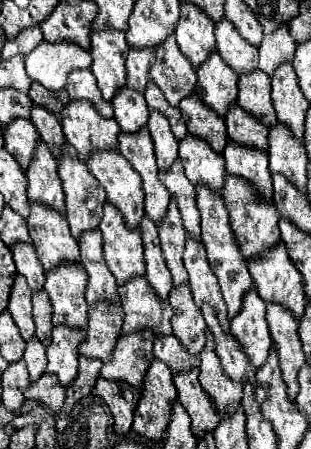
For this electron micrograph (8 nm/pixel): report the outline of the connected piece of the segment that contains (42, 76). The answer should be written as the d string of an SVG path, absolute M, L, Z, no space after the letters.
M41 42L33 54L25 58L25 68L31 80L39 82L47 90L63 90L67 76L73 70L87 70L91 66L91 54L77 48L71 42Z

